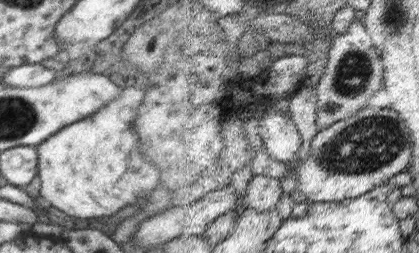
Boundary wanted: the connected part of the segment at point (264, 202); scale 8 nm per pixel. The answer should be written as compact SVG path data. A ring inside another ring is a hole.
M254 175L247 189L247 196L243 196L241 201L241 211L249 208L259 209L261 211L272 210L281 203L283 197L283 185L281 179L269 175Z

